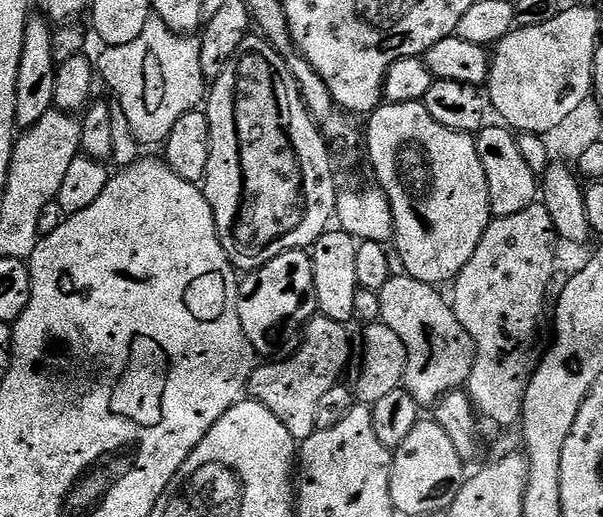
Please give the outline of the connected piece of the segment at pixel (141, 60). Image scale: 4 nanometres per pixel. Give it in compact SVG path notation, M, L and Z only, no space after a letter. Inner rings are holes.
M156 16L145 23L145 31L133 39L133 43L121 43L102 50L99 61L97 57L97 73L112 89L114 100L121 103L126 118L132 128L133 135L144 146L166 142L169 131L173 131L173 123L181 119L181 115L194 113L204 104L209 93L208 78L201 71L201 47L199 37L174 33L165 23Z

